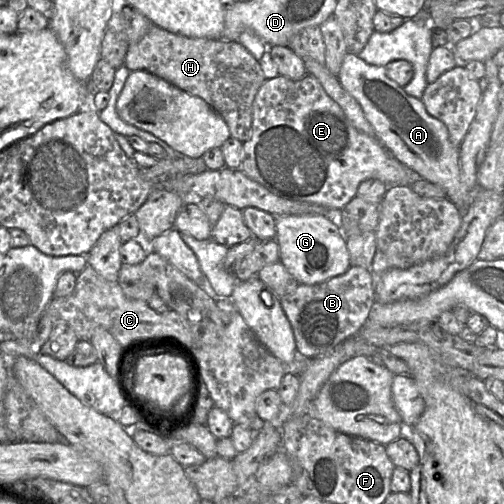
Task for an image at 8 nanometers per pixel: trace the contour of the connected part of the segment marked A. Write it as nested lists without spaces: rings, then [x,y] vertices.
[[[347,53],[343,59],[337,78],[342,87],[357,101],[362,112],[374,129],[376,139],[399,162],[414,170],[422,179],[440,186],[446,197],[462,212],[468,206],[468,194],[460,180],[459,147],[452,144],[447,127],[432,117],[421,99],[408,95],[403,87],[390,79],[385,66],[365,62],[358,55]]]

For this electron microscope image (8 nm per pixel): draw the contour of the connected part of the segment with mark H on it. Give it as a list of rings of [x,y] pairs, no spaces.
[[[152,24],[143,37],[129,43],[124,65],[130,71],[150,72],[202,98],[222,116],[230,136],[241,142],[250,138],[253,101],[266,78],[259,61],[238,41],[188,37]]]

